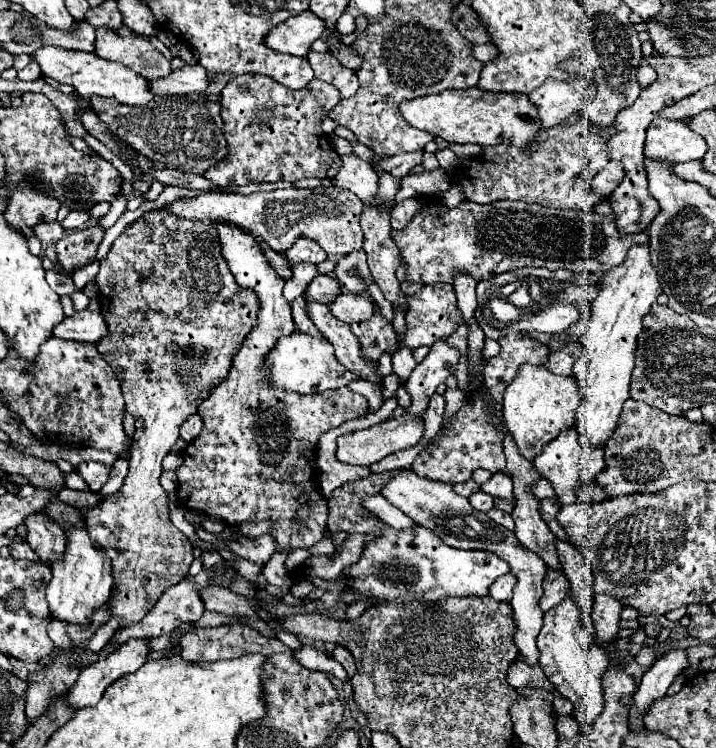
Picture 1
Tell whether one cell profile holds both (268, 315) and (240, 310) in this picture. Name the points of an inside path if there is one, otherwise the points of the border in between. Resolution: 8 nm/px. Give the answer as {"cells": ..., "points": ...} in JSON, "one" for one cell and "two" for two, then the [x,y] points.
{"cells":"two","points":[[239,350],[246,335],[249,335],[250,331],[256,326],[260,302],[254,291],[240,287],[235,282],[234,275],[231,272]]}

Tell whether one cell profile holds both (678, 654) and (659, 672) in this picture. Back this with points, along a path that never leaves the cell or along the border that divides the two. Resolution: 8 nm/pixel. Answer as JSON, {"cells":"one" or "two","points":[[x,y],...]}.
{"cells":"one","points":[[670,663]]}

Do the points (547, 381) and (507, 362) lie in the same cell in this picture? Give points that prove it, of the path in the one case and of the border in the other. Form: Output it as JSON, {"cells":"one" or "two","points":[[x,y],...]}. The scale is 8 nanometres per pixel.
{"cells":"two","points":[[501,415],[504,391],[510,384],[510,381],[518,374],[518,369],[523,364],[533,364],[533,366],[545,365]]}

